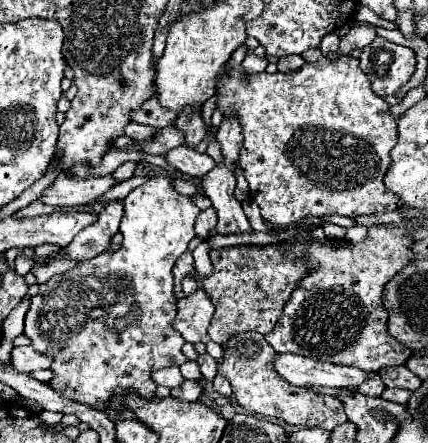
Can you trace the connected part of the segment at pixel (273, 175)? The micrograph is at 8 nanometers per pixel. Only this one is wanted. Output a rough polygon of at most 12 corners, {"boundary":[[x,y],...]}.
{"boundary":[[358,58],[218,78],[262,218],[392,212]]}

